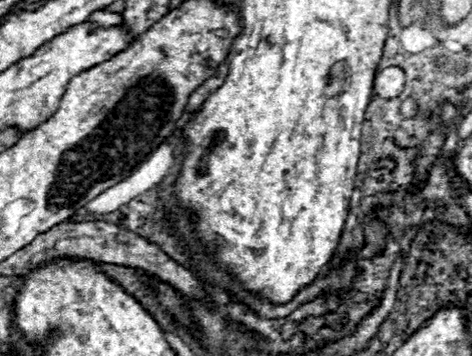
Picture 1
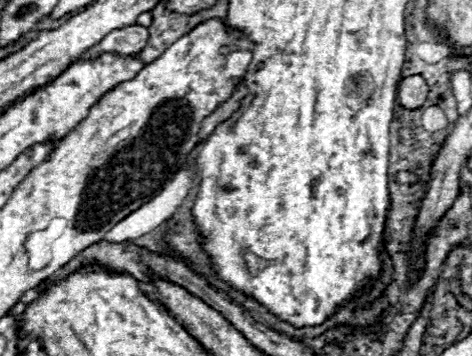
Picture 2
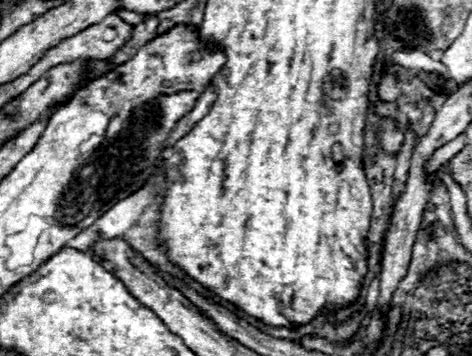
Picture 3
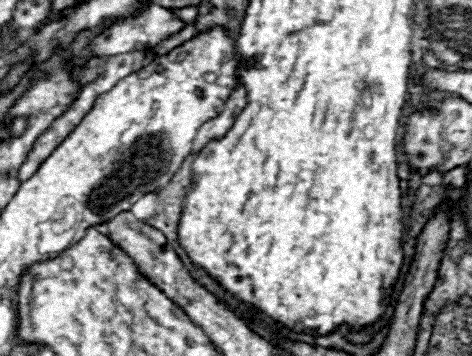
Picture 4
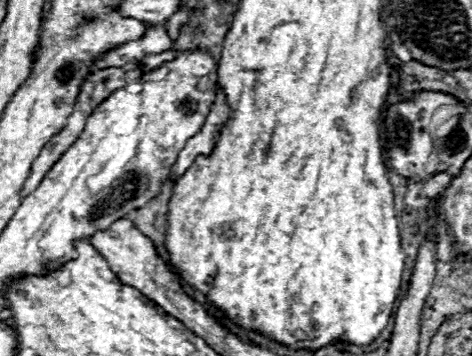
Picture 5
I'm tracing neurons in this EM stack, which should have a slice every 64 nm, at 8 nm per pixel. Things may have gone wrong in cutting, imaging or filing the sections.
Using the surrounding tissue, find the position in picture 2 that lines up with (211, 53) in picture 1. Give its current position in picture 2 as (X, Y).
(232, 69)

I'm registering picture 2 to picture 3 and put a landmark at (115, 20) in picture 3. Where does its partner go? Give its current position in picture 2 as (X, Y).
(139, 23)

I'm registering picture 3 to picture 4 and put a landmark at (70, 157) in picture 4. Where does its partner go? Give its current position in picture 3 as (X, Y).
(38, 172)

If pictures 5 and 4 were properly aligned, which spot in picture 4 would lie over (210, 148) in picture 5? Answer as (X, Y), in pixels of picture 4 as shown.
(221, 138)

